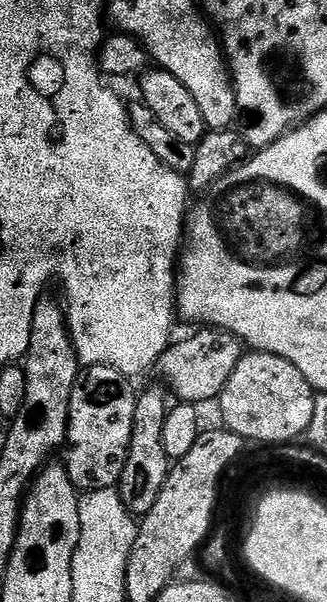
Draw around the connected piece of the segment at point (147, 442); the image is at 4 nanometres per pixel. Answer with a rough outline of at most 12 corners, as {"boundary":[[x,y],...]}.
{"boundary":[[143,390],[117,486],[148,514],[172,466],[162,436],[167,392]]}

